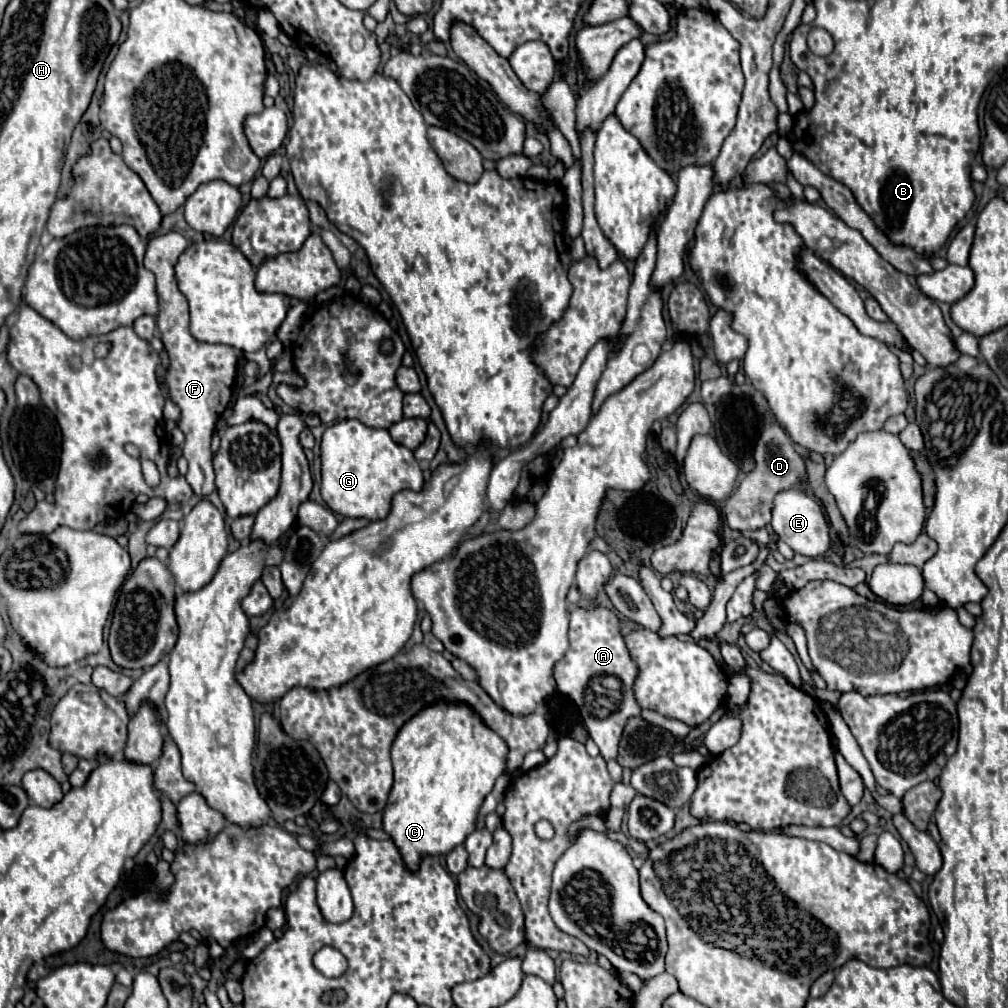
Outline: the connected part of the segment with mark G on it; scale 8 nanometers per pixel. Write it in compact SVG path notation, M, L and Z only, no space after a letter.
M344 419L330 425L322 435L322 499L342 517L380 521L390 511L394 493L424 487L424 477L414 453L392 441L386 429L362 425L358 419Z

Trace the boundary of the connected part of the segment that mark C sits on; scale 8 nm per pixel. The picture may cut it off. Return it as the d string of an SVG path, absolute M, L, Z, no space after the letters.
M450 703L450 707L426 707L422 715L416 715L398 731L398 739L392 745L392 765L394 787L384 807L382 829L398 847L406 869L418 871L424 857L448 855L476 829L482 801L506 767L506 743L494 731L482 727L482 719L470 707L458 707L458 703Z

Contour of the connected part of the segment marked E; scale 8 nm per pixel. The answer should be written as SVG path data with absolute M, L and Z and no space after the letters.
M786 489L774 497L770 525L774 533L778 535L778 539L782 539L786 545L790 545L800 555L818 557L818 555L824 555L826 549L830 547L830 529L824 519L822 507L810 493L804 493L800 489Z

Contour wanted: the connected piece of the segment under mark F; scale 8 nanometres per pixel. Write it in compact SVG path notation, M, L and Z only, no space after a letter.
M166 233L158 235L148 241L144 267L150 269L156 275L156 289L160 297L160 315L158 315L158 329L164 341L164 347L170 355L170 365L166 371L166 383L170 387L172 401L178 405L182 417L180 417L180 431L184 433L184 457L188 461L188 473L186 481L194 489L194 493L206 497L210 495L214 485L214 467L212 467L212 455L210 455L210 439L214 433L214 425L218 417L224 413L232 399L232 383L236 377L238 367L238 351L234 347L226 345L208 345L200 343L190 335L188 329L188 301L180 293L176 285L174 265L178 261L178 255L186 251L188 241L180 233Z

